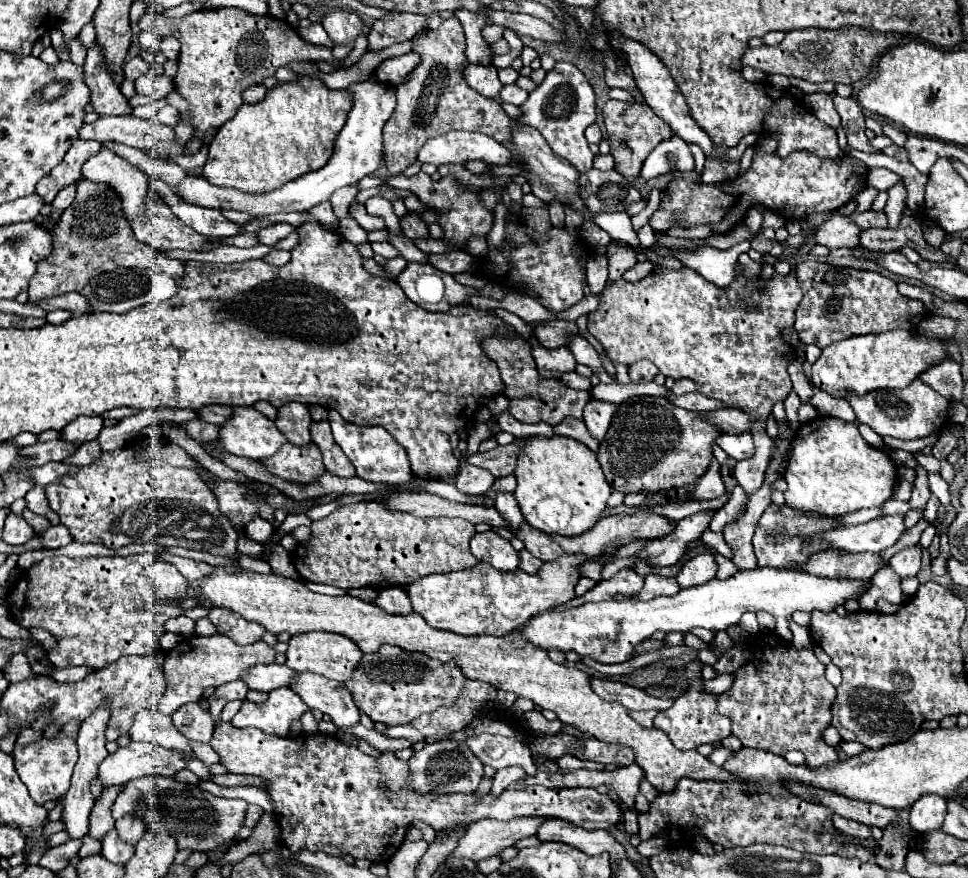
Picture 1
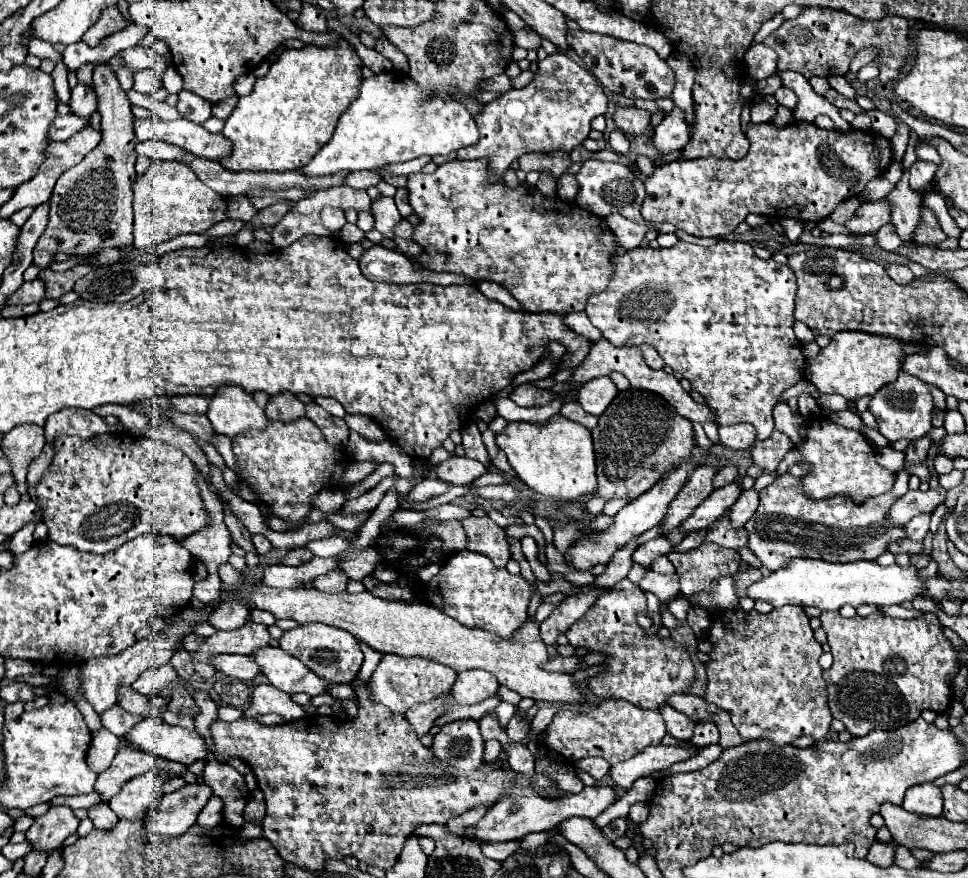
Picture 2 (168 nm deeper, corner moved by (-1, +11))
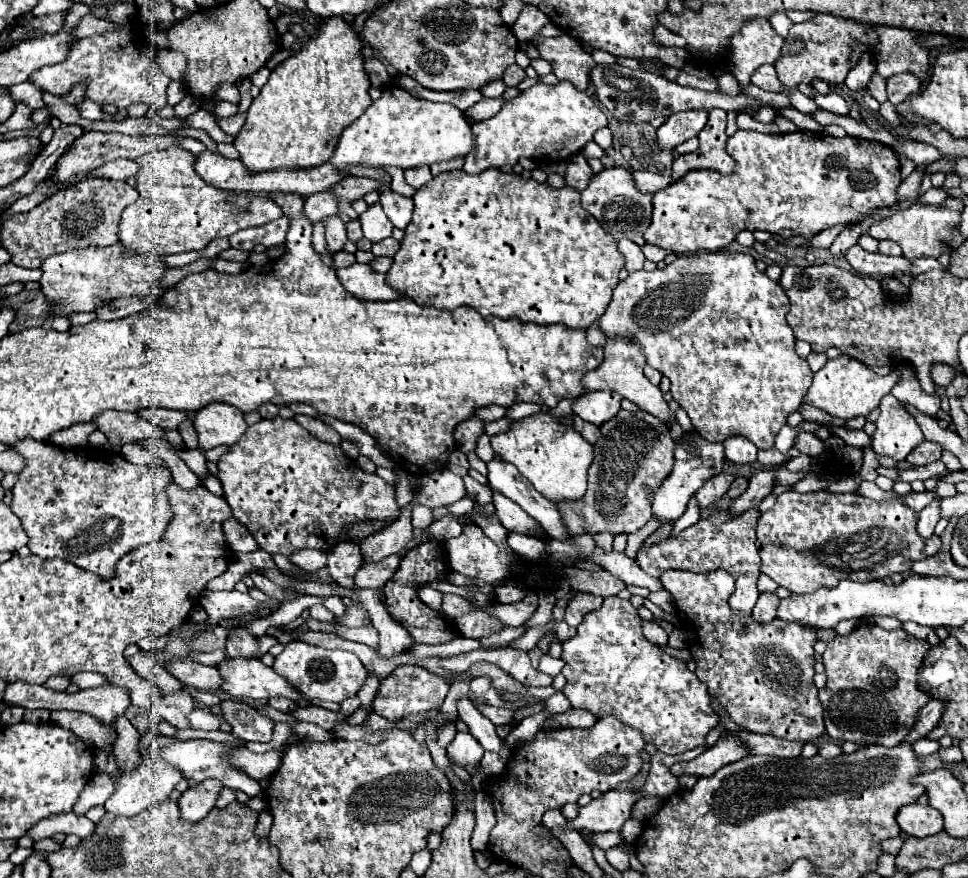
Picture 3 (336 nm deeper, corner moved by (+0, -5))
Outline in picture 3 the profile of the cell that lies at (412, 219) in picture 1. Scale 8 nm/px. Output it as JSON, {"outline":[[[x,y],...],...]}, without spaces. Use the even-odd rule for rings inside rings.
{"outline":[[[388,190],[388,192],[380,192],[380,204],[396,228],[404,230],[408,226],[412,218],[412,198]]]}

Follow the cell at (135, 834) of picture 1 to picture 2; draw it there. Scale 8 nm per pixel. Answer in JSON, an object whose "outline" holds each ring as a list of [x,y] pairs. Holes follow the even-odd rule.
{"outline":[[[163,770],[155,772],[145,772],[143,776],[137,776],[129,780],[121,792],[109,800],[109,808],[123,820],[143,820],[151,808],[151,804],[163,796],[161,786],[163,786],[163,776],[165,780],[175,776]]]}

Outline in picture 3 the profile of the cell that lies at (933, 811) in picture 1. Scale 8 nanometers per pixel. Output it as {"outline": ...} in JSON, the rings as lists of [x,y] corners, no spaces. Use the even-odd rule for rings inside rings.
{"outline":[[[920,804],[904,806],[896,814],[896,822],[900,830],[912,838],[926,838],[930,834],[938,834],[944,828],[942,814],[930,806],[920,806]]]}

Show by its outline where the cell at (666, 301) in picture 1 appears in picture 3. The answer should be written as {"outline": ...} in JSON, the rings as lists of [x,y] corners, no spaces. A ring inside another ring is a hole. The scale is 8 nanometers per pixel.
{"outline":[[[720,250],[720,252],[700,252],[700,254],[690,254],[690,256],[678,256],[672,264],[668,264],[662,270],[652,270],[652,272],[638,270],[630,274],[626,280],[622,280],[614,288],[614,298],[598,322],[602,326],[602,332],[608,338],[622,336],[622,338],[634,338],[640,342],[646,354],[646,362],[670,378],[672,382],[670,392],[674,400],[688,412],[692,426],[700,432],[700,436],[704,436],[710,442],[724,442],[730,436],[746,436],[760,450],[768,450],[774,446],[774,438],[780,432],[780,428],[786,424],[788,414],[796,412],[798,406],[802,404],[802,398],[806,396],[812,384],[812,376],[814,376],[808,362],[802,360],[794,350],[794,334],[792,334],[792,328],[786,324],[786,312],[788,312],[788,296],[784,294],[778,282],[772,282],[764,272],[756,268],[754,258],[750,254]]]}

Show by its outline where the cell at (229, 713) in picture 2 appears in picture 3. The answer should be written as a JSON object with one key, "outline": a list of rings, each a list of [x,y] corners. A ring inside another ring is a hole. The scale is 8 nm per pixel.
{"outline":[[[194,708],[188,714],[188,724],[194,730],[218,730],[220,718],[210,712],[210,708]]]}

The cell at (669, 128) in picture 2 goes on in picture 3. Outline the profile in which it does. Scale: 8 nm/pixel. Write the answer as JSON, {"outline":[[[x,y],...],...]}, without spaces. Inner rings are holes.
{"outline":[[[686,110],[674,114],[658,128],[658,144],[672,150],[688,138],[698,136],[698,132],[706,126],[706,120],[708,110]]]}

